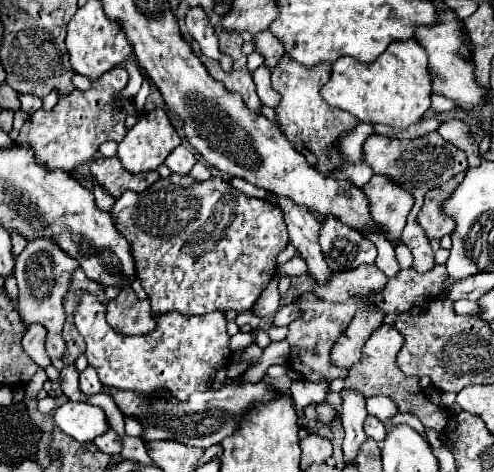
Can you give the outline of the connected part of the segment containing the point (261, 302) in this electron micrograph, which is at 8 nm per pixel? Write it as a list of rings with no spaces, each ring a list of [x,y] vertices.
[[[276,277],[268,283],[268,287],[262,291],[258,301],[254,303],[254,315],[258,317],[270,317],[280,309],[280,293],[278,293],[278,281]]]

